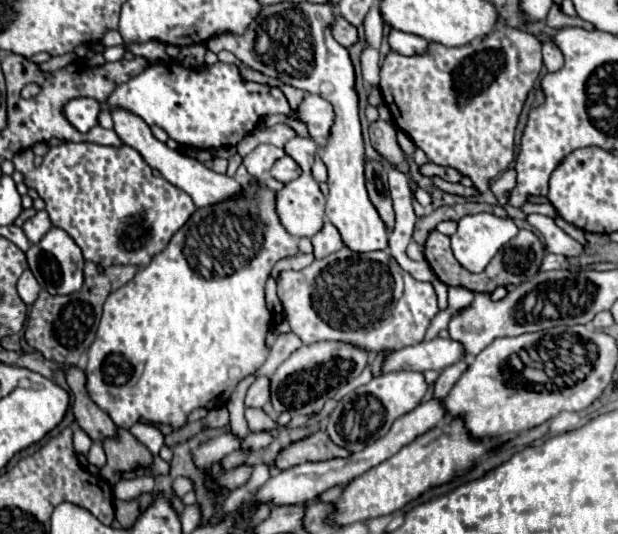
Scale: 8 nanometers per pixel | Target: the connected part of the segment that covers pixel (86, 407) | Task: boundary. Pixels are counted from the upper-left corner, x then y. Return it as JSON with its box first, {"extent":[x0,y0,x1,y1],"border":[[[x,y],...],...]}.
{"extent":[66,368,118,442],"border":[[[68,368],[66,372],[68,384],[72,388],[74,394],[74,416],[80,424],[80,428],[94,440],[94,442],[104,442],[106,438],[116,438],[118,436],[118,428],[116,424],[110,420],[110,416],[98,408],[86,388],[86,376],[82,370],[78,368]]]}

